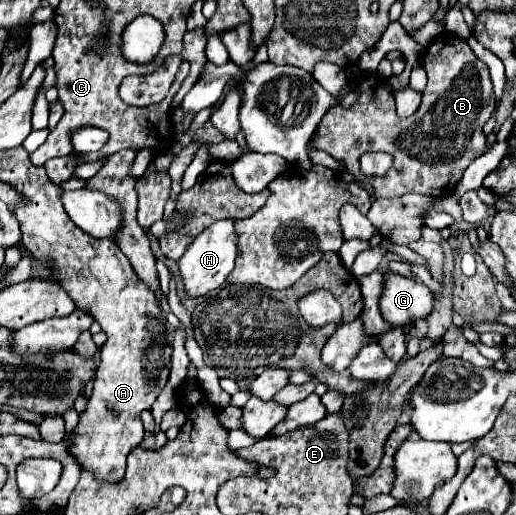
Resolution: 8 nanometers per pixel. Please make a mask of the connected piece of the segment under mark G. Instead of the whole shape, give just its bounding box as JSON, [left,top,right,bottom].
[381,271,435,333]

